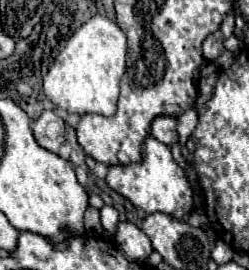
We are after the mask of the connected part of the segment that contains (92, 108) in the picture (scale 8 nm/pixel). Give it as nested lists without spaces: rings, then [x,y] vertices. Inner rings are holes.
[[[91,16],[65,44],[59,56],[49,66],[43,78],[43,88],[47,98],[65,112],[83,114],[103,114],[111,116],[117,108],[119,80],[125,72],[127,42],[123,30],[107,16]]]

